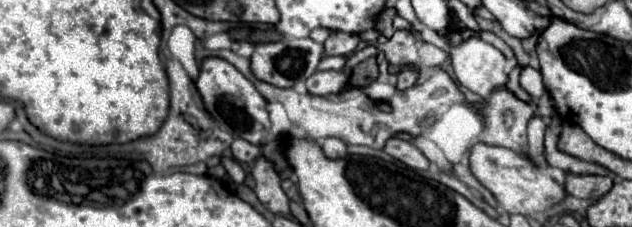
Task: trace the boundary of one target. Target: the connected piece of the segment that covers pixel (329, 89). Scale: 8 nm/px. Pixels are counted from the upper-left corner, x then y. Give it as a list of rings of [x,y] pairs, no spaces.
[[[339,70],[339,72],[315,72],[313,76],[307,78],[307,90],[309,94],[315,96],[329,96],[329,94],[339,94],[349,82],[349,74]]]

